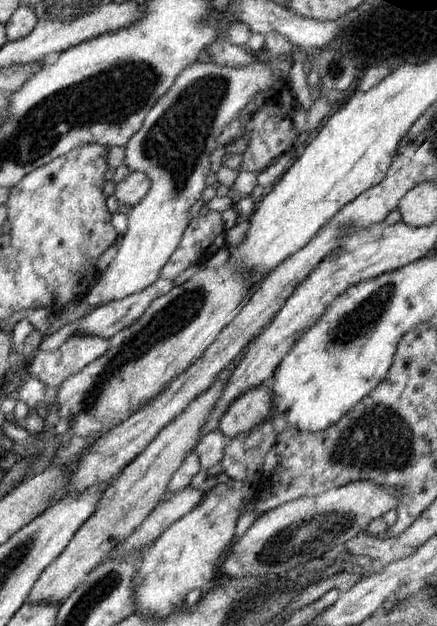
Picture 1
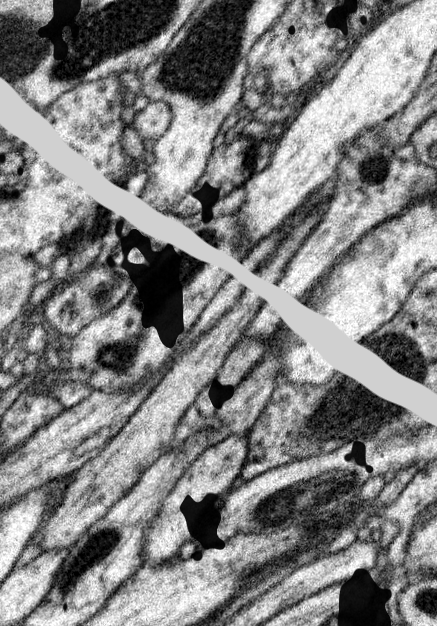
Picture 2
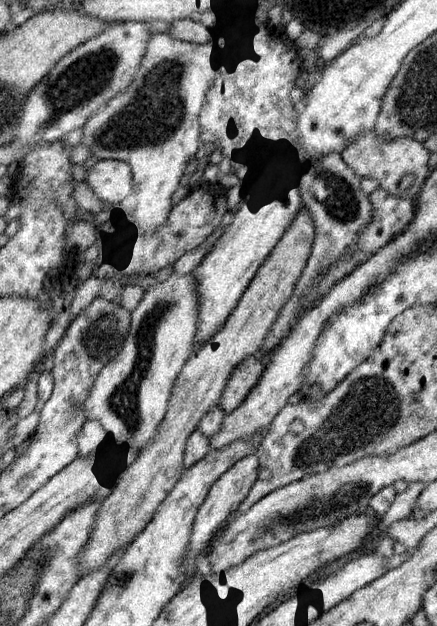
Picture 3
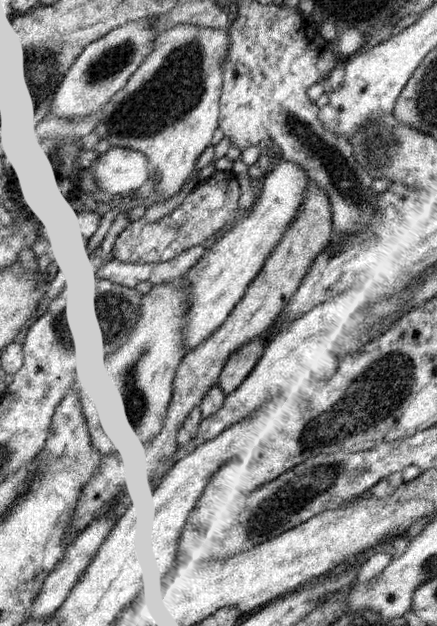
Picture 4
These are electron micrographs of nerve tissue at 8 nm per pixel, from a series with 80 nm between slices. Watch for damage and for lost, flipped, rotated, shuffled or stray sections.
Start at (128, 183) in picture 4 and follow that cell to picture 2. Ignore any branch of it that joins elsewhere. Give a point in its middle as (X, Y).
(150, 124)

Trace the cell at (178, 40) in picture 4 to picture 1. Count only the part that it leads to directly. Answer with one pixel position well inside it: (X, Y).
(174, 147)

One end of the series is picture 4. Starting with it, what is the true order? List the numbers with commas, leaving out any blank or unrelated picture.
4, 3, 2, 1

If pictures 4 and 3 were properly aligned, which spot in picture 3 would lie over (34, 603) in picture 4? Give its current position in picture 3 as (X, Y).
(71, 612)

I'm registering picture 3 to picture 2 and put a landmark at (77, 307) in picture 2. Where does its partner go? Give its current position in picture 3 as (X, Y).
(76, 357)

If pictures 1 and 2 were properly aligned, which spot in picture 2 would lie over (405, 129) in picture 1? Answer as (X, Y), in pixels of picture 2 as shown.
(435, 52)

